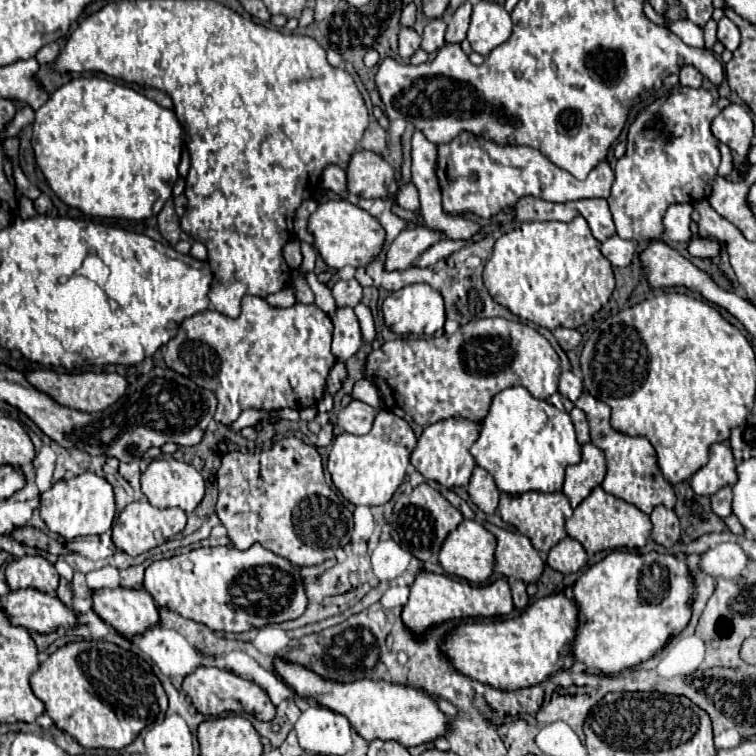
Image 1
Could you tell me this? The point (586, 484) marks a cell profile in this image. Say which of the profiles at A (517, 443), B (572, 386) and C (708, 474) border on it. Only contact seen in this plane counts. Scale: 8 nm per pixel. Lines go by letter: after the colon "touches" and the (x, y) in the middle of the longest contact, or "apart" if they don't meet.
A: touches (570, 465)
B: apart
C: apart

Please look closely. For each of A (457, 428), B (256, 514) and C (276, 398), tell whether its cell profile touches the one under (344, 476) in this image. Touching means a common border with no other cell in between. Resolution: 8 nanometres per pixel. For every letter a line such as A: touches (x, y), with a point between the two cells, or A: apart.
A: touches (412, 451)
B: touches (346, 499)
C: apart

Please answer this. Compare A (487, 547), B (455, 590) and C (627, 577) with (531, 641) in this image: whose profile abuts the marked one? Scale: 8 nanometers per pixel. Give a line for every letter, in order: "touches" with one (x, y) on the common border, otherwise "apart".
A: apart
B: touches (492, 617)
C: touches (577, 623)

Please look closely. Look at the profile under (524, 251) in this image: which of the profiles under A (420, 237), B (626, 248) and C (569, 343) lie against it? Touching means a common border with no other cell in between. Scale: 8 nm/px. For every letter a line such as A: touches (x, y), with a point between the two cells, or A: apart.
A: apart
B: touches (605, 256)
C: touches (566, 327)

